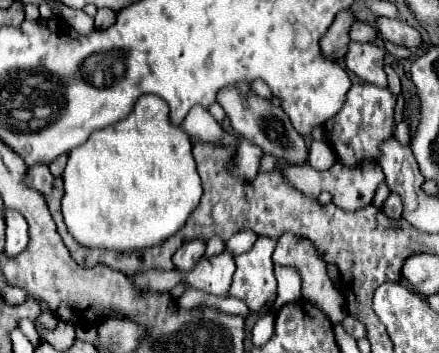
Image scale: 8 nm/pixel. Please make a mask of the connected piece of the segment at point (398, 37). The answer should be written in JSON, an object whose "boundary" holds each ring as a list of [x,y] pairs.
{"boundary":[[[377,17],[375,27],[377,27],[379,35],[383,37],[383,41],[391,41],[395,45],[403,45],[403,47],[409,47],[409,49],[415,49],[423,43],[421,33],[417,29],[413,29],[411,25],[399,21],[399,19]]]}

